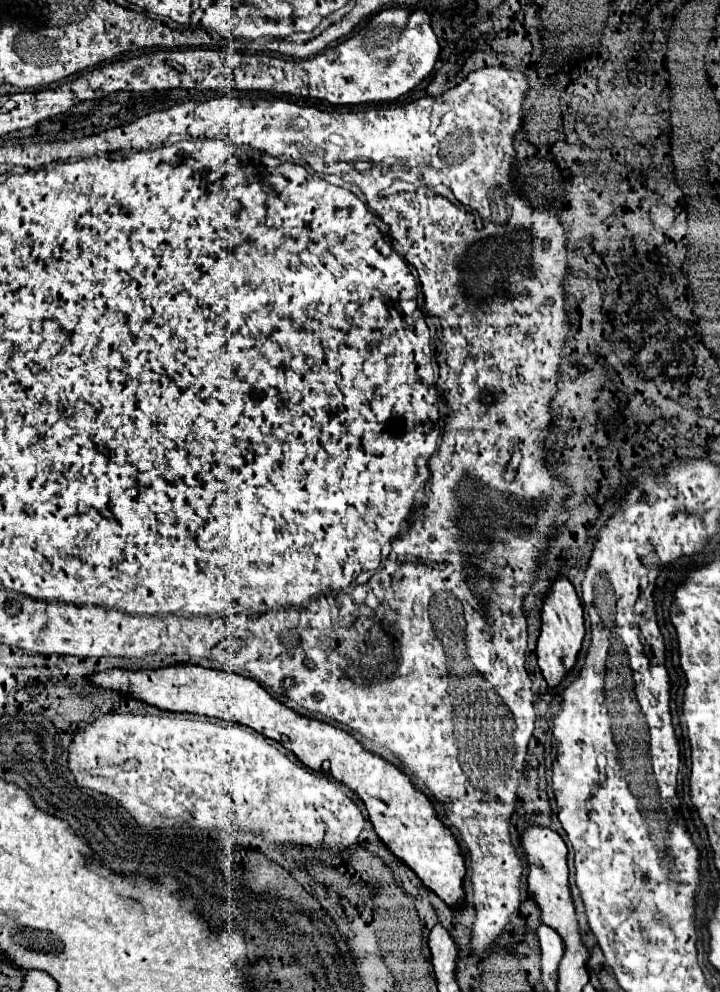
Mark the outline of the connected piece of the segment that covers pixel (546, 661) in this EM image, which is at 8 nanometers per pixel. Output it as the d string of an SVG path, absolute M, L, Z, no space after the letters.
M558 577L556 583L552 585L548 597L544 599L542 629L540 629L538 647L536 647L538 665L548 683L548 691L552 691L556 685L560 685L560 681L566 677L566 673L574 669L582 641L584 641L584 615L582 615L580 599L576 595L574 585L566 577Z

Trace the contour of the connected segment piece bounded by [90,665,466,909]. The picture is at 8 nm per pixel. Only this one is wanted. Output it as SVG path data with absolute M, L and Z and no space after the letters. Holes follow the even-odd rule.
M176 665L156 671L152 673L152 677L148 675L148 671L110 669L104 673L96 673L90 679L100 687L118 689L126 695L146 691L148 703L160 709L186 711L194 715L218 717L230 723L248 725L254 731L262 733L264 737L282 743L282 747L292 751L306 767L314 771L324 771L324 763L330 763L330 775L336 773L336 781L348 785L366 803L368 817L382 843L386 843L390 851L402 863L406 863L422 879L422 883L430 891L434 891L448 907L452 909L464 907L466 899L462 887L466 875L464 855L452 831L436 817L432 801L414 787L412 779L404 771L368 751L344 729L318 719L298 715L294 709L276 701L254 679L230 671L214 671L196 665ZM146 677L148 677L148 689L152 689L150 693L148 689L144 689L144 685L140 687L140 683L144 683Z

